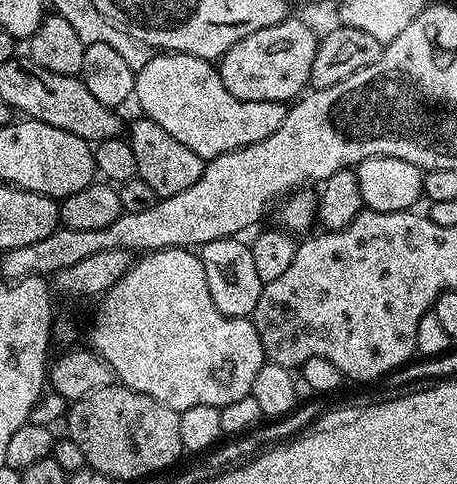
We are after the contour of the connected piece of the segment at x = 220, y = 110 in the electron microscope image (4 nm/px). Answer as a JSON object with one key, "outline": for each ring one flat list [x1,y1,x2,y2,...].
{"outline":[[159,53,145,65,135,76,134,102,139,102,139,107,146,118,157,121,165,133,170,133,181,141,181,145,193,149,197,157,210,161,221,157,230,151,248,147,254,143,265,141,269,133,273,133,281,125,287,115,287,103,258,103,257,101,241,101,225,89,219,76,219,68,214,62,198,59,192,55,182,53]]}

